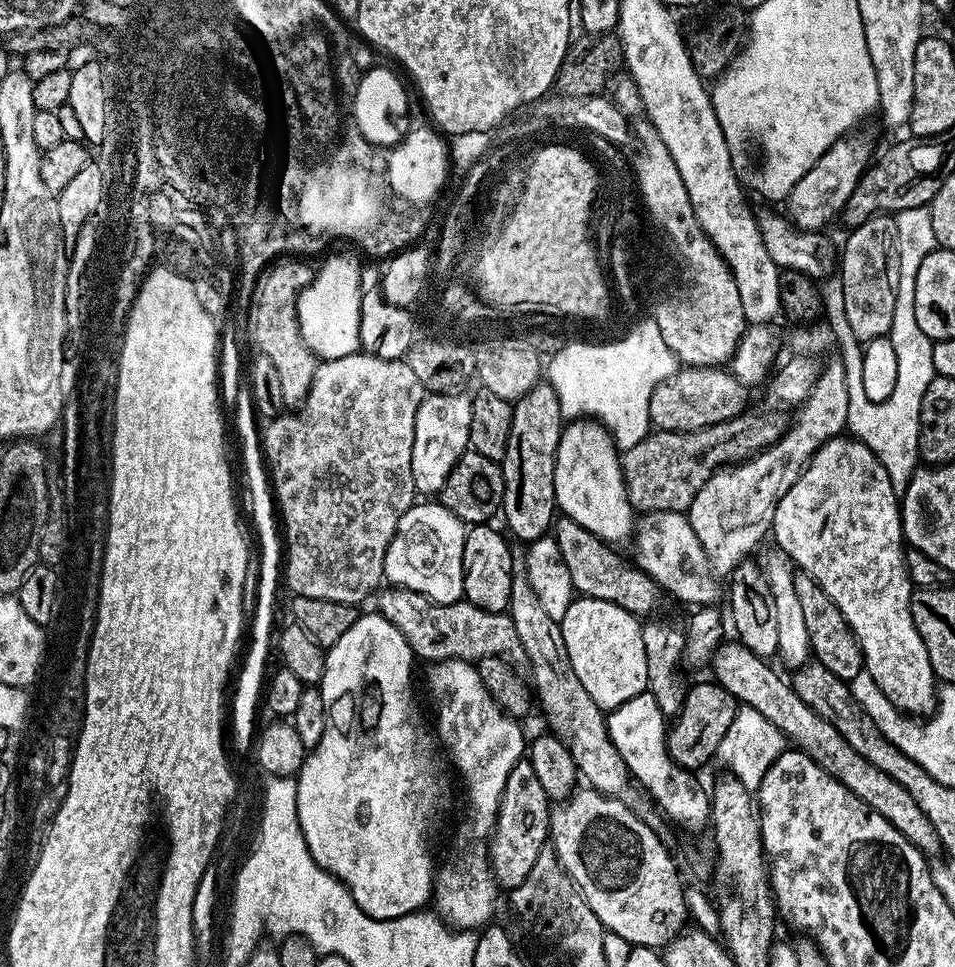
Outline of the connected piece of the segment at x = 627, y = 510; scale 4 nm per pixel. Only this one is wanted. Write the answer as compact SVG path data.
M581 418L565 427L554 466L557 509L611 546L620 546L634 532L634 509L626 494L620 457L608 429L591 418Z

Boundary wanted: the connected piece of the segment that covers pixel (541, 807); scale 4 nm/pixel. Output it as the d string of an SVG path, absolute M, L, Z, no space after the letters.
M522 758L514 770L510 770L510 778L506 778L506 790L502 790L496 815L496 827L490 837L492 875L501 889L511 890L526 882L526 874L530 874L534 862L538 862L542 850L549 843L549 811L550 801L540 779L530 760Z

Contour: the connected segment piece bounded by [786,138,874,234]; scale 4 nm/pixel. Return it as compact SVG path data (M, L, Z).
M852 139L836 140L830 150L826 150L826 154L822 154L822 158L818 158L818 162L810 166L806 174L802 174L802 178L789 194L786 201L786 216L799 231L812 234L820 230L816 228L826 227L835 216L837 219L843 213L850 194L854 194L861 176L873 159L874 151L872 152L870 145Z

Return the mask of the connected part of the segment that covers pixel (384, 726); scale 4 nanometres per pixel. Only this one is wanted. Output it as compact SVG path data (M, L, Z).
M379 614L372 616L357 615L354 626L334 642L334 646L326 652L326 670L322 674L318 685L322 702L325 703L325 733L321 740L304 757L304 762L296 779L296 801L298 802L298 822L302 834L306 838L306 846L318 862L332 876L337 876L347 886L354 902L368 916L376 920L397 920L399 916L408 916L411 912L421 911L424 904L434 896L434 863L432 864L432 848L428 845L428 839L432 836L432 823L436 820L436 811L448 800L452 792L452 784L448 781L450 764L442 751L441 745L434 742L434 732L431 727L424 725L420 717L420 708L412 701L412 663L414 657L412 648L402 638L398 626L394 626L386 617Z

